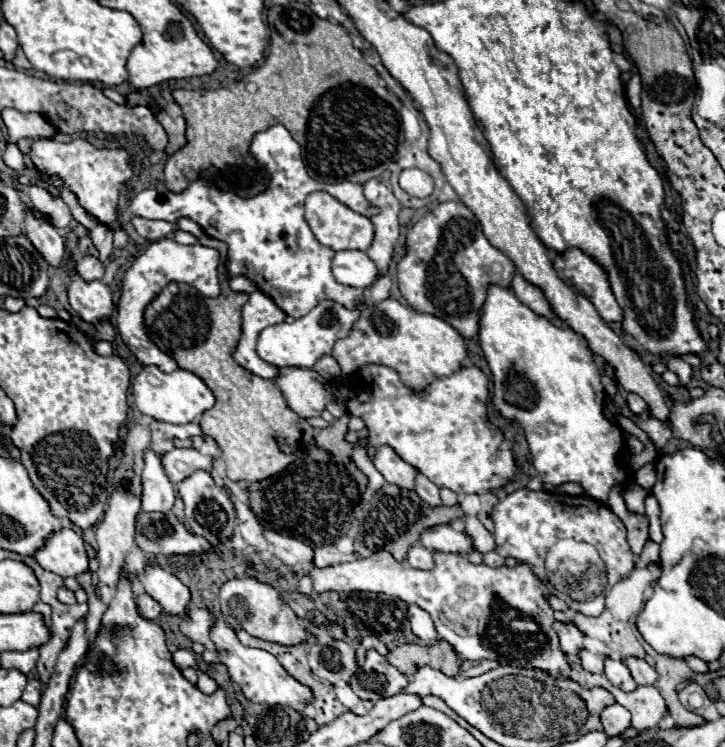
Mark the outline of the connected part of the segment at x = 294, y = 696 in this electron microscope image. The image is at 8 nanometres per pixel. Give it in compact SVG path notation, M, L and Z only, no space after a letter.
M216 622L212 626L210 636L216 644L216 652L220 656L220 662L228 666L228 672L230 672L232 680L242 688L242 692L248 700L268 702L268 704L282 704L282 706L288 704L294 710L300 710L300 706L310 700L312 694L310 694L308 686L296 682L292 676L288 676L288 672L280 666L280 662L270 652L258 650L258 648L244 648L240 644L240 640L236 638L234 630L228 624Z

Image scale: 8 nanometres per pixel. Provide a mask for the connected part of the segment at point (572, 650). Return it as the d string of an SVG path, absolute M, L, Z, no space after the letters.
M556 622L554 624L558 636L560 636L560 648L568 654L568 656L578 656L580 650L584 648L584 634L572 624L564 624L564 622Z

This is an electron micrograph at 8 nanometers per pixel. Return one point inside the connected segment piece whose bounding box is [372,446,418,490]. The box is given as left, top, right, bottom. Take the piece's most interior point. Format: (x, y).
(393, 468)

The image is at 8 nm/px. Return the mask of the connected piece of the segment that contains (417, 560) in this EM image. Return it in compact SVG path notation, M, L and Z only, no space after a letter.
M414 544L410 550L408 550L408 564L412 568L420 568L420 570L428 570L428 568L434 568L434 558L432 558L432 550L420 546L420 544Z

